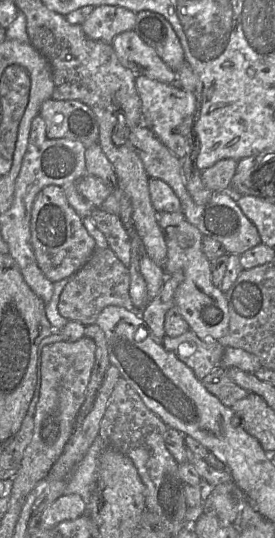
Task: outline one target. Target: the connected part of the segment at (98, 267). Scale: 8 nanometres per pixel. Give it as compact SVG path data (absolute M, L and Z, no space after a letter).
M107 247L95 250L86 264L79 269L64 287L58 302L58 311L68 320L77 321L84 326L96 323L99 314L107 306L121 306L134 311L135 307L129 295L130 273L116 256L114 251Z

